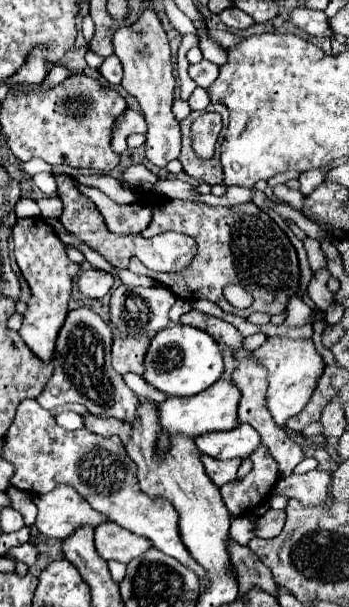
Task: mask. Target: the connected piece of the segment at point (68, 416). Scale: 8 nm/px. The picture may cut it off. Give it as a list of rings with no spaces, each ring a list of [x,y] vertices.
[[[64,411],[56,417],[56,423],[64,429],[82,429],[84,427],[84,419],[78,415],[78,413],[72,413],[72,411]]]

